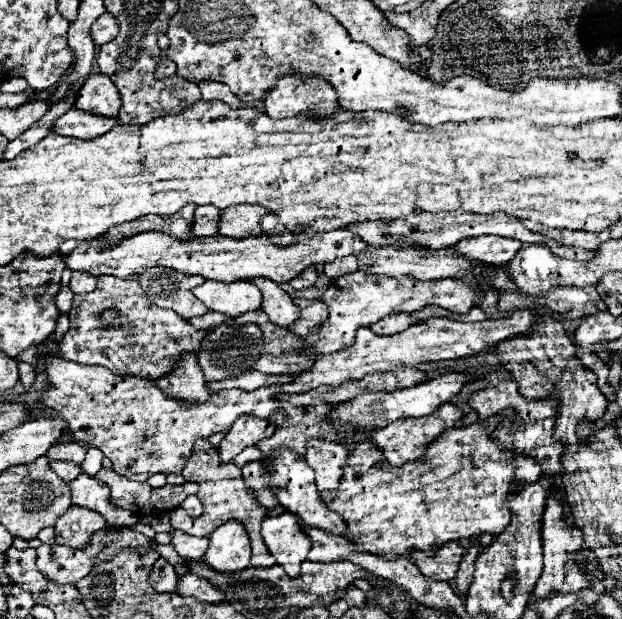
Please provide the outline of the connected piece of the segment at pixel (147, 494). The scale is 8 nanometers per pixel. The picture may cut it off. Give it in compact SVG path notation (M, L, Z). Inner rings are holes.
M102 468L95 477L111 488L111 498L117 506L131 510L139 518L167 514L175 510L187 495L197 494L199 490L194 482L151 488L147 482L133 482L129 478L119 476L112 468Z

